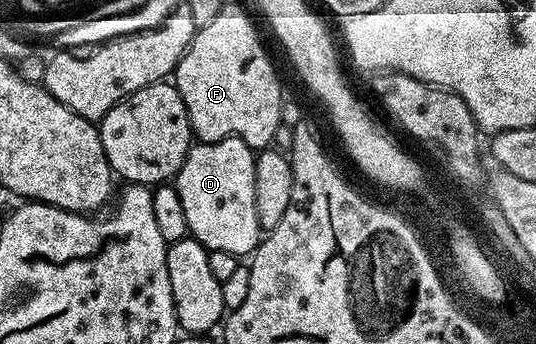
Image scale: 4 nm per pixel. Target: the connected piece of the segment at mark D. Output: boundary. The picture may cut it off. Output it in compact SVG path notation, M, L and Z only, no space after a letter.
M227 137L221 141L206 141L193 144L188 150L182 167L176 172L174 184L182 199L182 211L186 215L189 234L210 251L230 251L238 259L255 253L262 240L258 223L258 210L254 208L254 171L257 154L241 137Z

